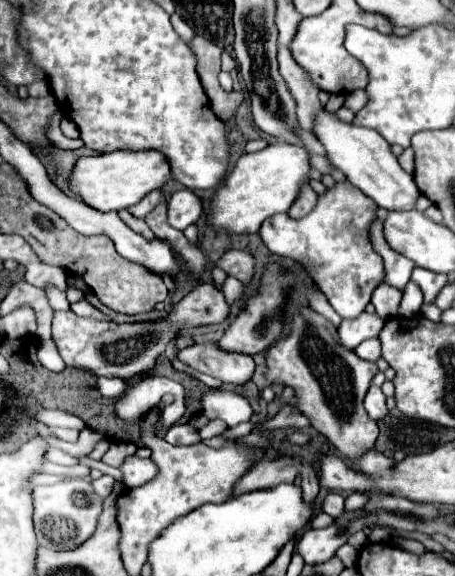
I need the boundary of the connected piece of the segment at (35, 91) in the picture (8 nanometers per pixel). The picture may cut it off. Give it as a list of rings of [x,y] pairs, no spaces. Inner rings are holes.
[[[36,81],[32,85],[28,85],[28,91],[32,97],[46,97],[46,95],[52,95],[50,91],[50,85],[46,81]]]

